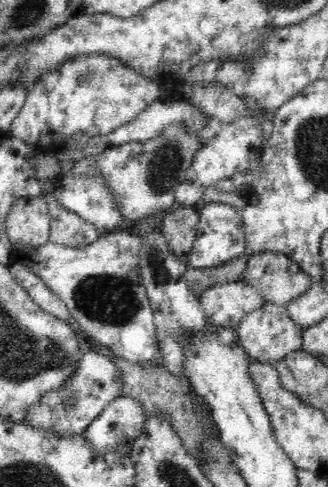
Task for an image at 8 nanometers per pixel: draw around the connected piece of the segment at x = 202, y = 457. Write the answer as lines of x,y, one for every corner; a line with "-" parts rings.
114,358
114,362
120,366
123,377
127,378
127,387
124,389
123,395
131,394
139,397
146,405
147,418
153,415
156,405
166,406
168,410
171,410
172,422
174,422
178,434
183,438
186,451
203,467
207,467
208,464
220,463
218,458
211,457
211,454
207,453
207,445
205,445
206,442
208,444
210,442
221,443
221,434
214,420
214,413
211,412
211,408
205,403
203,397
196,393
191,381
184,374
174,375
164,370
152,371
152,368
137,367
130,361
120,358

